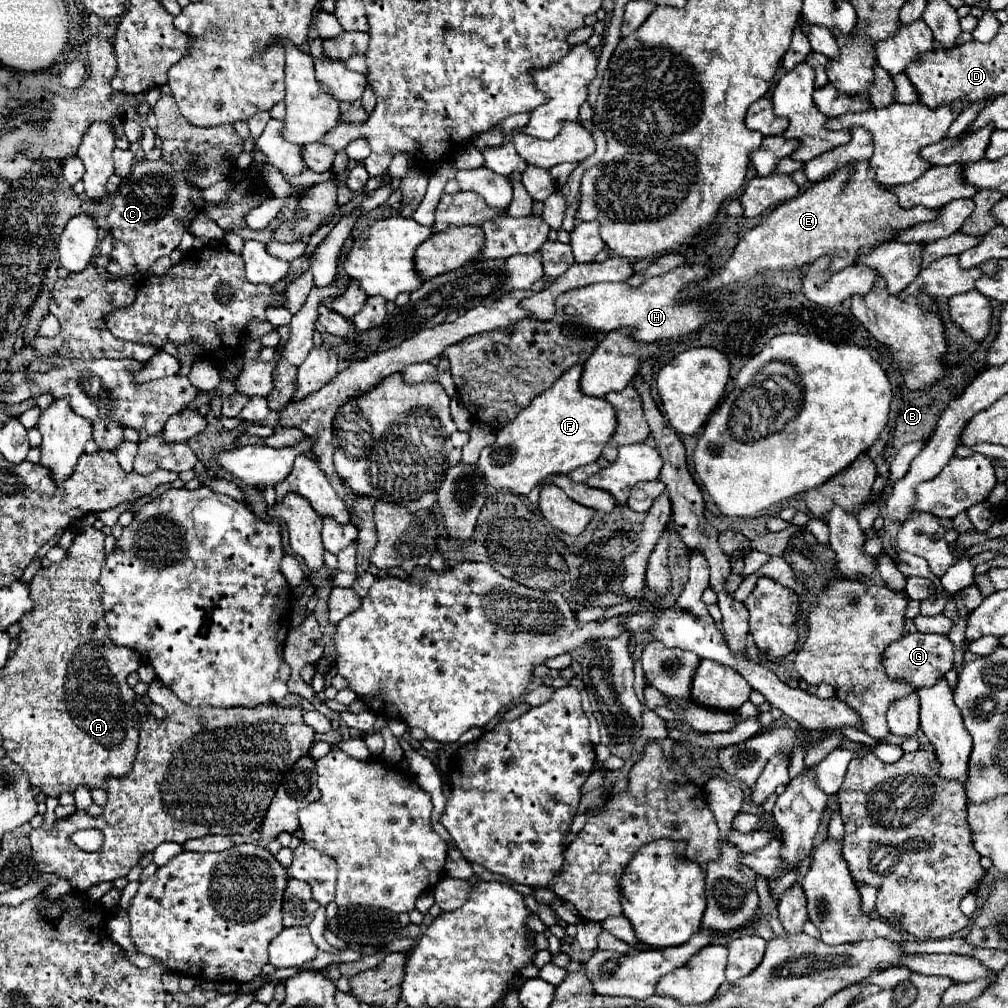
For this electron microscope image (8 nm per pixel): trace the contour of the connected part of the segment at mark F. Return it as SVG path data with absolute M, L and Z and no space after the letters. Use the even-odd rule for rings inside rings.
M581 364L567 370L513 422L505 424L505 428L497 434L497 440L481 452L477 470L495 490L527 496L545 478L569 474L571 470L591 464L601 456L603 446L615 432L615 410L603 398L581 394L581 372Z

